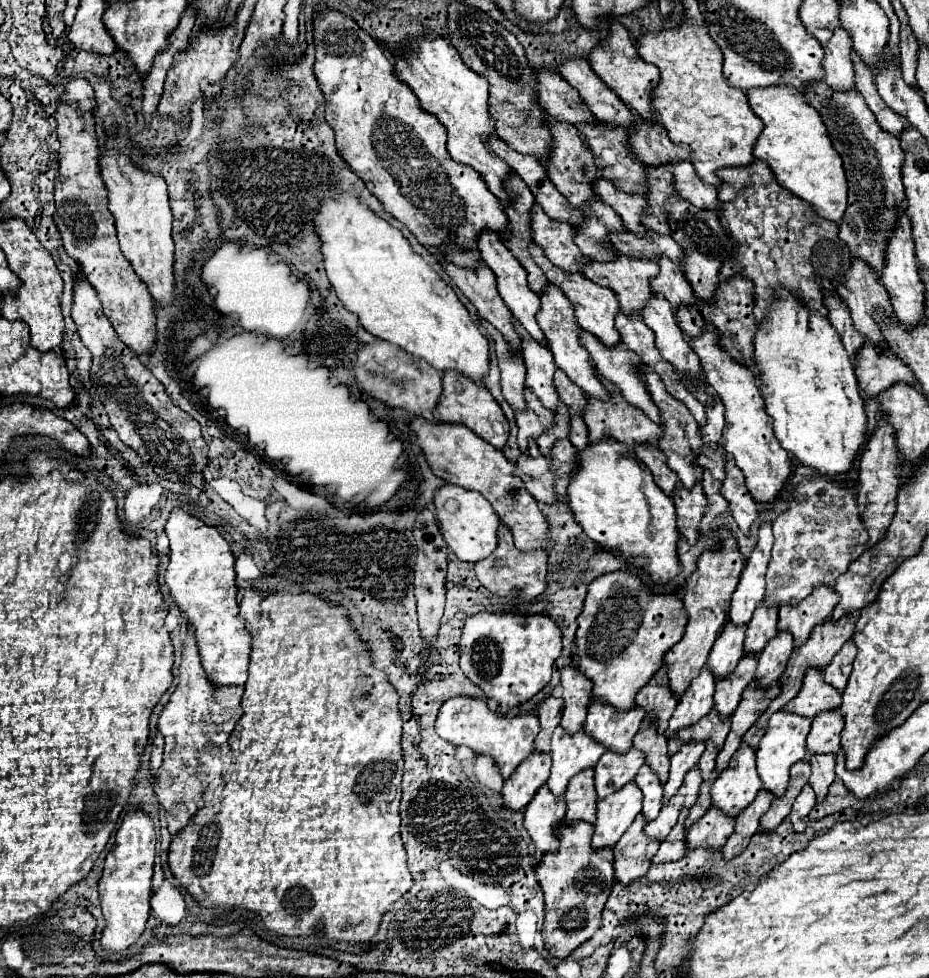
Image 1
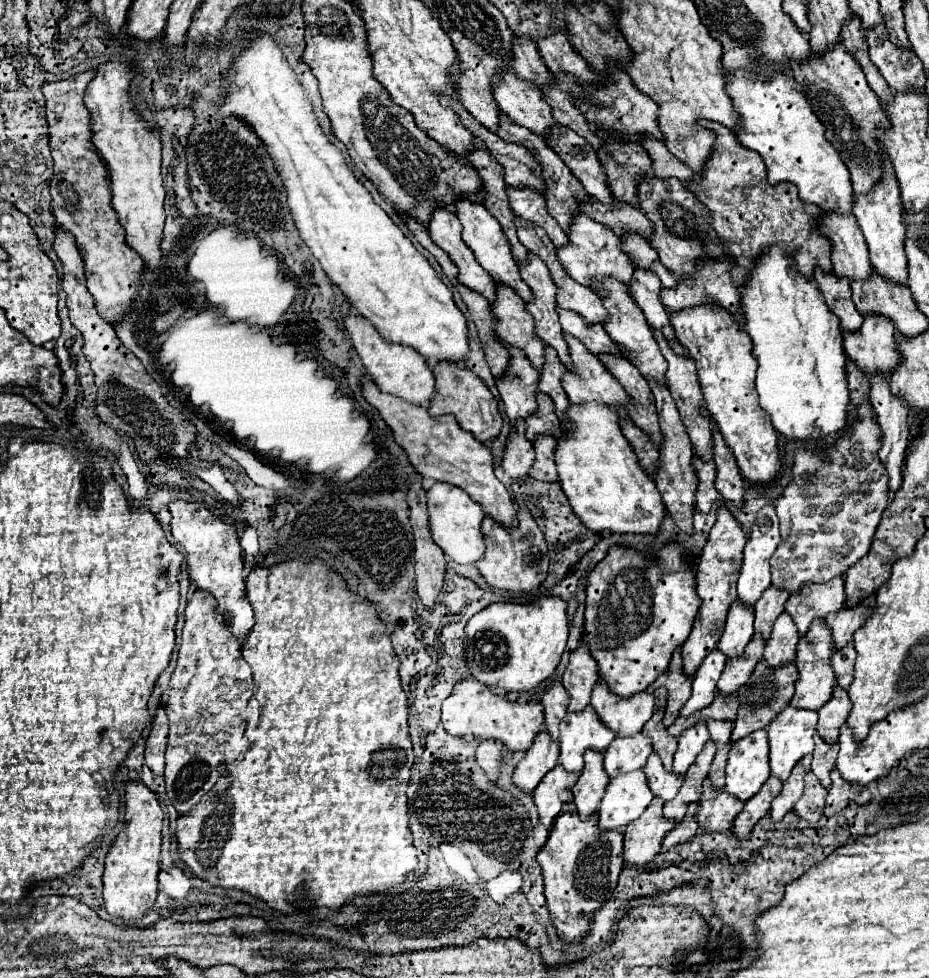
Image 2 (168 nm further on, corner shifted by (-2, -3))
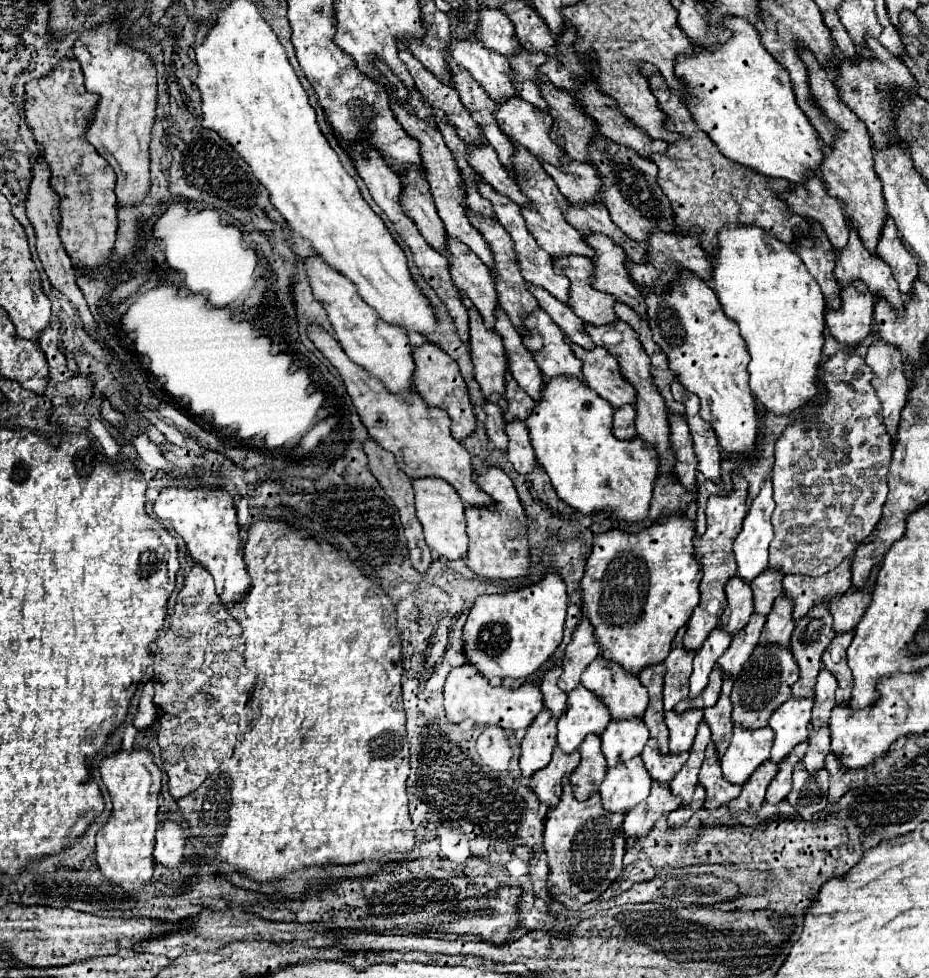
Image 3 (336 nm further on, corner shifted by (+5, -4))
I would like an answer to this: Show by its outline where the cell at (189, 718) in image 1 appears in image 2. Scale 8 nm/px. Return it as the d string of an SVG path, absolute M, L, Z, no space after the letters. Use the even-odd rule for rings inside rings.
M194 590L188 606L186 606L186 624L182 630L182 646L178 650L178 662L168 682L168 690L160 698L168 720L170 720L170 734L168 734L168 748L166 748L166 794L178 814L190 812L206 794L218 778L228 776L230 770L244 758L248 750L248 740L244 733L246 729L246 704L252 696L252 670L242 656L242 644L230 636L230 624L218 616L218 604L210 592Z

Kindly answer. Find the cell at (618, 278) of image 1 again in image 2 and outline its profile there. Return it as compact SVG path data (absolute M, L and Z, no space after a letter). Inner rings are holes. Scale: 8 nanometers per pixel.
M578 212L568 230L568 244L562 248L556 248L556 256L558 256L558 260L562 260L562 266L566 268L566 272L584 286L590 286L594 282L594 278L602 280L604 276L614 276L622 284L630 284L632 274L634 274L634 264L620 250L620 244L622 244L622 240L614 232L610 232L610 228L606 228L604 224L598 224L590 216Z

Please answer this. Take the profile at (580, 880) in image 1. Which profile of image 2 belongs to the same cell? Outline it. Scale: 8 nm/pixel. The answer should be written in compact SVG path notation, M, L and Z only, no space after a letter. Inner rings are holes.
M564 810L554 820L548 840L538 852L538 862L544 876L544 896L558 936L564 942L578 944L590 930L590 916L612 896L624 868L622 832L602 832L598 828L598 812L590 820L580 820L576 810Z

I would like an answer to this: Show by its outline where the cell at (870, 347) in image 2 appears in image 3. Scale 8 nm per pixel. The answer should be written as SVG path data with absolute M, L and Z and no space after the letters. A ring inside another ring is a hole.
M851 285L851 289L841 291L841 301L841 309L827 309L825 325L839 343L857 347L873 329L875 297L871 297L863 285Z

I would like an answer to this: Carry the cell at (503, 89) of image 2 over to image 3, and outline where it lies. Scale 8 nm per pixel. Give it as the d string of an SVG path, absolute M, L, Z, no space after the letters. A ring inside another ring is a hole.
M453 41L451 55L459 67L471 73L471 77L489 93L497 103L517 97L513 85L513 69L507 57L491 53L479 45L479 41Z

